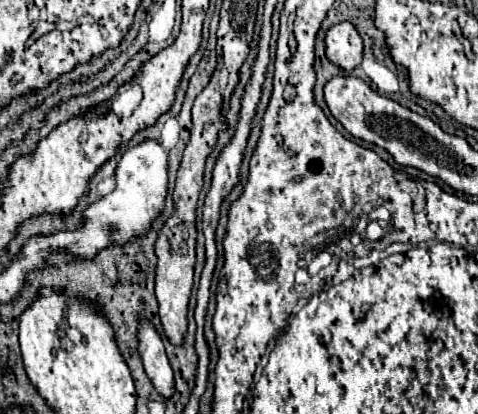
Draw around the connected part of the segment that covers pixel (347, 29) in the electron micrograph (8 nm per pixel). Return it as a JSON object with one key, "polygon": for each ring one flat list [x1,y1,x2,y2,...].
{"polygon":[[338,23,326,33,326,55,344,71,352,71,362,63,364,43,352,23]]}

